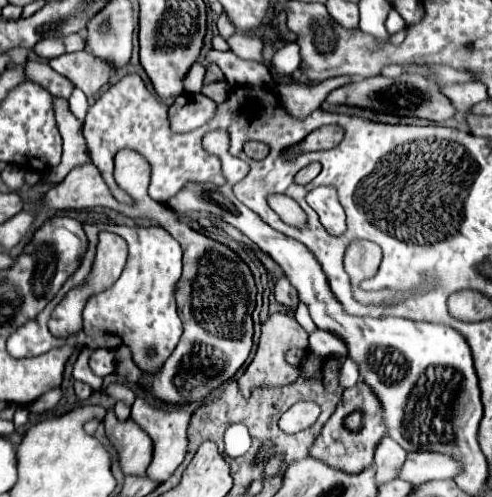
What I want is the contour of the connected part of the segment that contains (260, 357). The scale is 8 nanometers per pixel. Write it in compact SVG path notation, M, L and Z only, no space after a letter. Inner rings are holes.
M270 313L262 323L262 335L254 359L244 369L244 375L238 379L242 395L250 397L252 387L260 385L286 385L298 379L298 369L286 363L286 351L292 347L308 347L308 339L300 339L300 323L290 313Z

